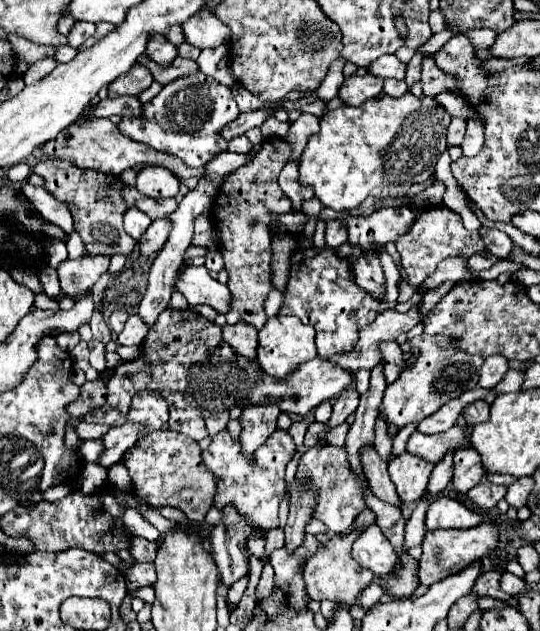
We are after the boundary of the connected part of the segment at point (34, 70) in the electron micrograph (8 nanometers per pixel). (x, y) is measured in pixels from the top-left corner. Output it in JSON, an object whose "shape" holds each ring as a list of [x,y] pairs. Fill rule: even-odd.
{"shape":[[[48,57],[48,59],[40,59],[40,61],[36,61],[36,63],[30,65],[22,75],[25,85],[39,82],[46,76],[46,73],[52,71],[56,65],[58,65],[58,63],[56,63],[54,59],[50,59],[50,57]]]}

